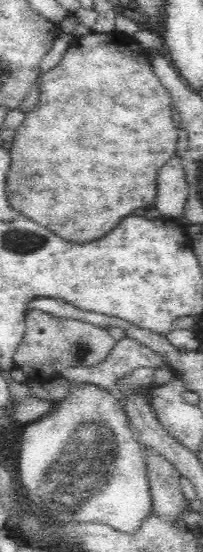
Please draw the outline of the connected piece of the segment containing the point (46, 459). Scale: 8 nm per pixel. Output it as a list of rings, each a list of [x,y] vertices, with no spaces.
[[[72,384],[68,398],[56,402],[48,414],[24,428],[18,446],[18,472],[18,482],[26,488],[28,498],[46,512],[46,518],[54,516],[58,522],[100,522],[124,534],[134,534],[142,526],[144,518],[154,512],[144,446],[136,442],[120,400],[94,384]]]

